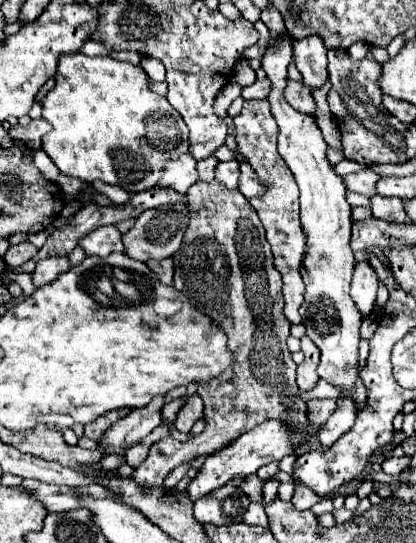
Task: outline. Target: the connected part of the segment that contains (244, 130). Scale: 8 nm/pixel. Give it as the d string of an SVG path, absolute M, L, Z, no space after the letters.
M266 99L260 101L246 101L242 107L242 113L234 117L236 125L236 143L238 151L248 159L252 169L260 175L262 181L266 181L268 193L256 199L250 199L250 205L256 209L264 229L266 229L266 239L272 247L274 253L274 267L280 271L282 281L284 281L284 315L288 317L290 323L302 323L302 317L298 313L304 297L304 283L300 277L300 261L304 253L304 233L298 217L298 185L294 185L294 175L288 173L288 167L282 159L278 159L276 151L276 137L278 137L278 125L270 112L270 105Z

